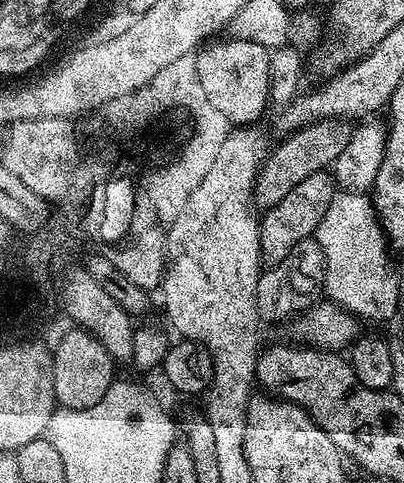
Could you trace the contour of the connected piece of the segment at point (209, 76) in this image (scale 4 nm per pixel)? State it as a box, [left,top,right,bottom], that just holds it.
[197,38,270,126]

